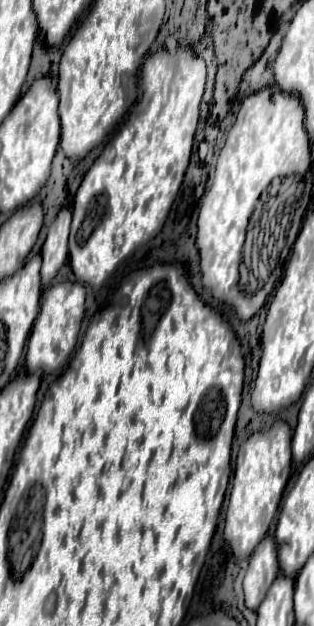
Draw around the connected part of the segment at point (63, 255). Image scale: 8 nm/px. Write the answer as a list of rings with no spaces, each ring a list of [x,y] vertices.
[[[61,210],[57,214],[57,220],[51,224],[47,240],[43,244],[43,268],[41,278],[43,284],[49,286],[49,282],[57,276],[59,268],[67,262],[69,256],[69,228],[71,228],[71,210]]]

